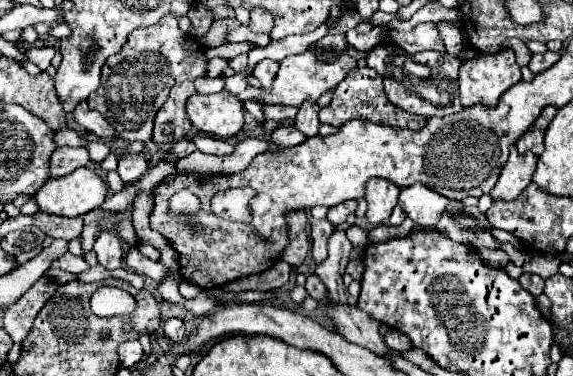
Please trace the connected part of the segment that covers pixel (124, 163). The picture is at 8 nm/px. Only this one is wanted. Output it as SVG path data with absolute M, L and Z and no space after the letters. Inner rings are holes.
M126 155L118 161L118 175L122 177L124 183L132 183L138 177L142 177L148 169L148 163L144 155Z

